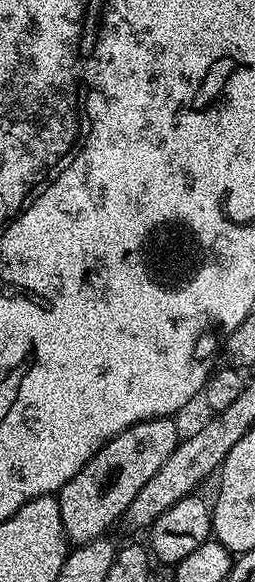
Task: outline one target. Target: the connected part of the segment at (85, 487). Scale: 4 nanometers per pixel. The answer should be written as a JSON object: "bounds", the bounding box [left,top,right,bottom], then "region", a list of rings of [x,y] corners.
{"bounds":[55,417,179,546],"region":[[[172,417],[149,418],[119,432],[57,491],[55,497],[59,504],[59,516],[63,516],[63,532],[73,546],[106,537],[109,529],[122,521],[131,500],[139,496],[139,488],[143,488],[143,484],[147,484],[147,480],[163,468],[167,456],[175,452],[179,433],[173,421]]]}

